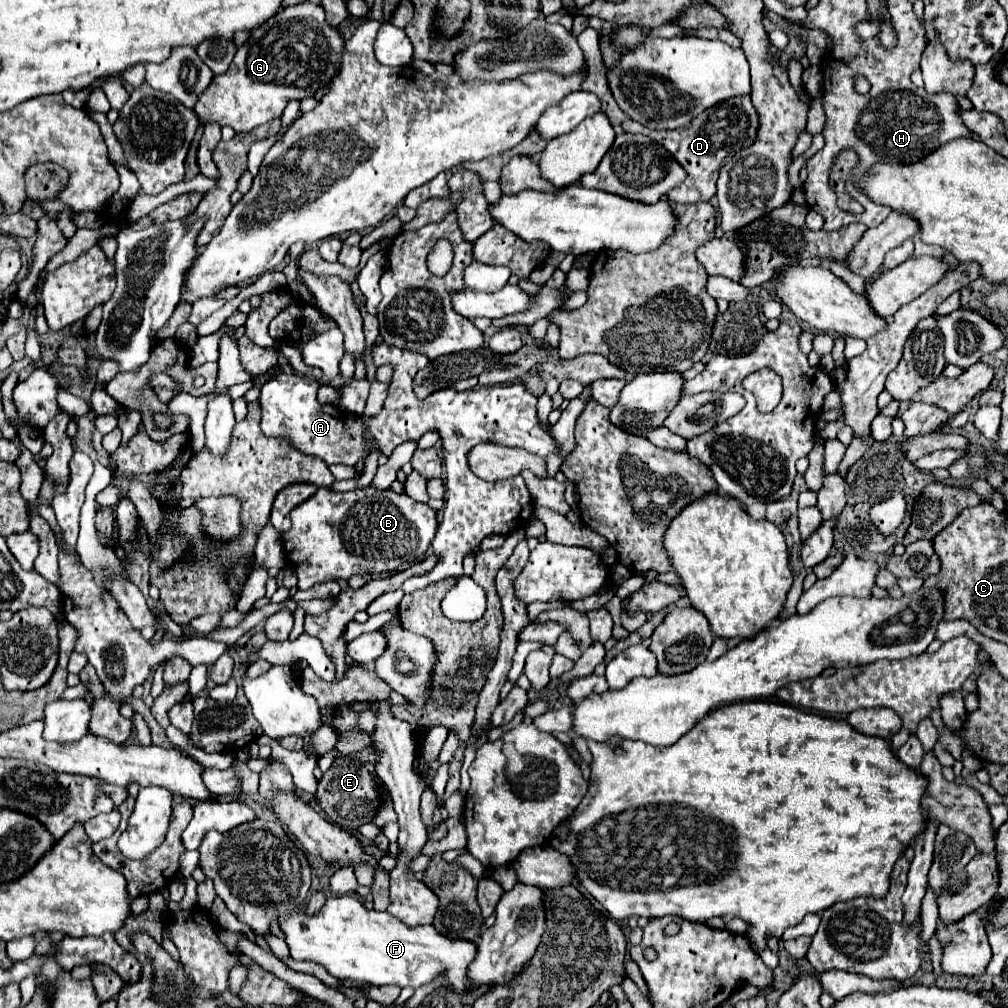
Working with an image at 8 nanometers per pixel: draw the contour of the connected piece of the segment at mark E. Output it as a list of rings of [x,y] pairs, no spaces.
[[[372,747],[360,753],[354,753],[350,757],[336,759],[328,769],[328,773],[318,783],[316,795],[318,795],[318,805],[322,813],[330,823],[342,827],[344,831],[354,833],[360,825],[370,823],[374,813],[378,811],[380,793],[378,793],[378,779],[374,773],[374,759],[376,759],[376,753]]]

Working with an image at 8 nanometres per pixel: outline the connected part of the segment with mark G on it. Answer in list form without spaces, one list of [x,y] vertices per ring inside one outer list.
[[[304,1],[286,7],[252,31],[250,39],[236,51],[228,71],[214,75],[208,89],[198,95],[194,111],[202,123],[214,121],[230,125],[236,133],[248,133],[270,119],[278,119],[288,101],[312,97],[326,87],[342,51],[342,33],[326,23],[320,5]]]

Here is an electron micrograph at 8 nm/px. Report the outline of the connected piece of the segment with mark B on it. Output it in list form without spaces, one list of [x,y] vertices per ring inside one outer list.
[[[326,487],[318,489],[306,503],[298,505],[292,513],[292,529],[282,535],[286,561],[298,573],[298,589],[310,589],[316,583],[334,581],[334,579],[348,579],[356,573],[396,573],[404,567],[420,563],[432,545],[436,533],[436,513],[408,495],[398,495],[390,489],[378,491],[374,487],[354,489],[348,493],[334,493]]]

